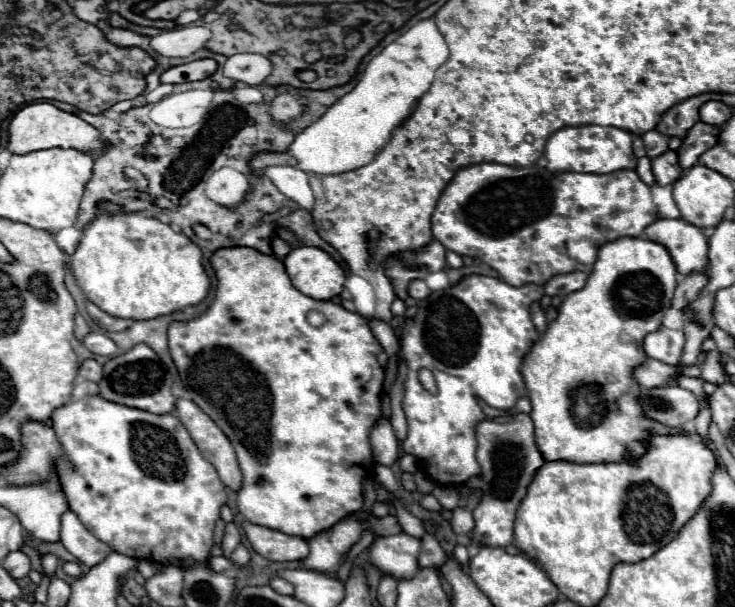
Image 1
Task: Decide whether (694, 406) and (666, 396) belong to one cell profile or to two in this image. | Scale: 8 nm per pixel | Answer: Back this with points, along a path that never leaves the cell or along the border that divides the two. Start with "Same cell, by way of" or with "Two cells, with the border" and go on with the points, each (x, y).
Same cell, by way of (679, 401)

